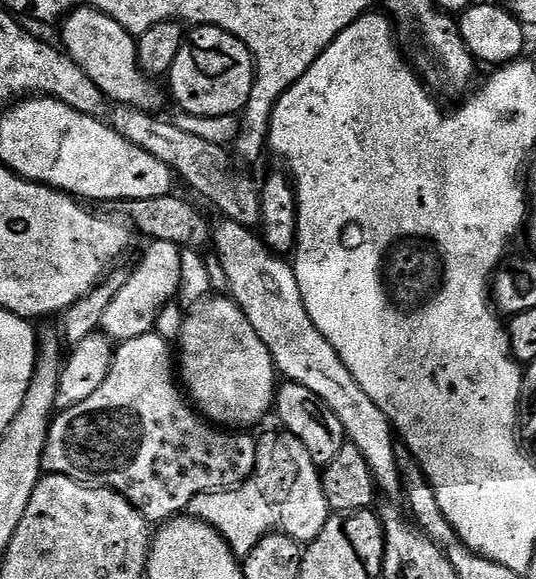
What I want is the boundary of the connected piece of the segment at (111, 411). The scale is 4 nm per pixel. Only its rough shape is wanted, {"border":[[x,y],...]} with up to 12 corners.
{"border":[[158,331],[52,419],[44,473],[152,525],[250,481],[258,439],[197,415]]}

